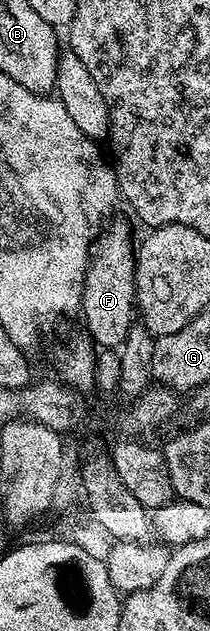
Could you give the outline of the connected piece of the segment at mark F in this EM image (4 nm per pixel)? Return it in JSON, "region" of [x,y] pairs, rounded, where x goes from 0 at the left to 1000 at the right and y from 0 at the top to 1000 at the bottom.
{"region":[[[533,352],[467,372],[438,391],[443,407],[410,428],[410,456],[390,464],[381,493],[386,502],[410,502],[410,517],[433,529],[424,534],[486,552],[576,550],[586,539],[610,532],[610,520],[648,504],[638,463],[648,384],[619,379],[610,353]]]}

